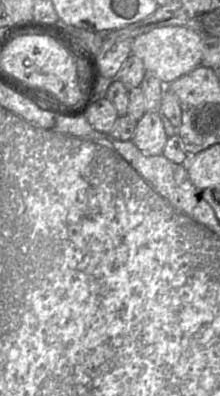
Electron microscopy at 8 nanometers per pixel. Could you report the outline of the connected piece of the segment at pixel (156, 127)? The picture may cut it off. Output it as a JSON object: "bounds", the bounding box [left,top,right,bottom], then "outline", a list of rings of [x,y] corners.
{"bounds":[131,111,167,155],"outline":[[[146,111],[136,123],[131,141],[145,155],[160,155],[167,139],[160,113]]]}

